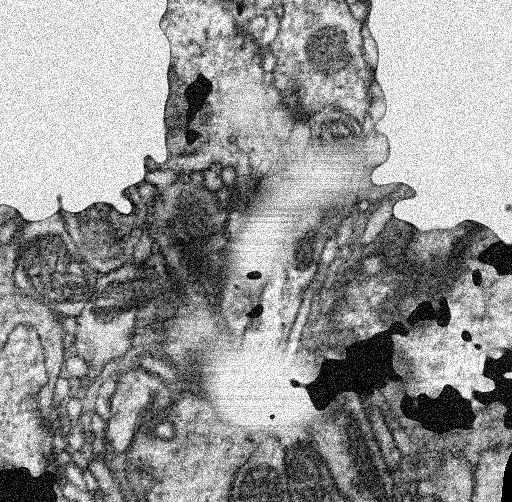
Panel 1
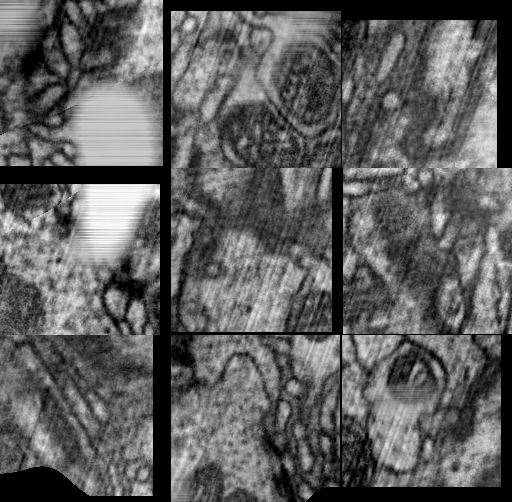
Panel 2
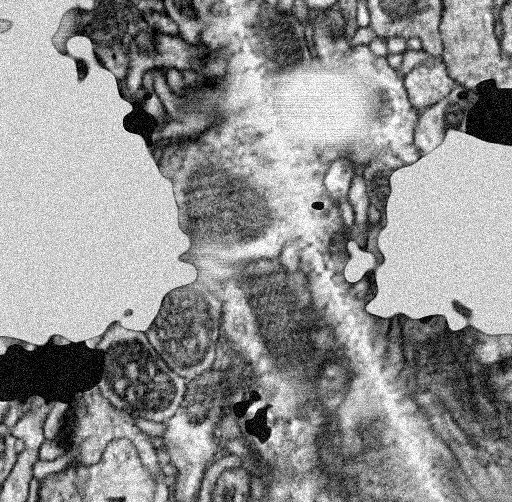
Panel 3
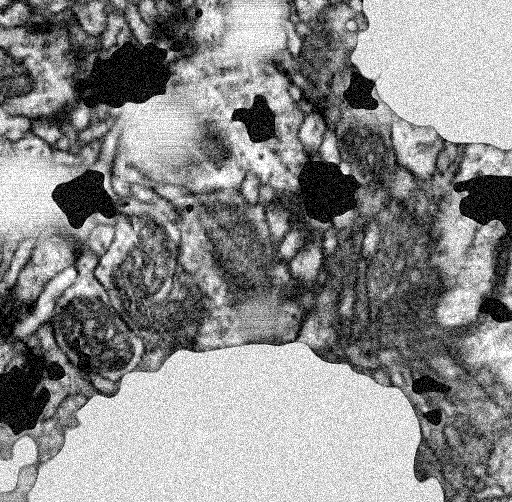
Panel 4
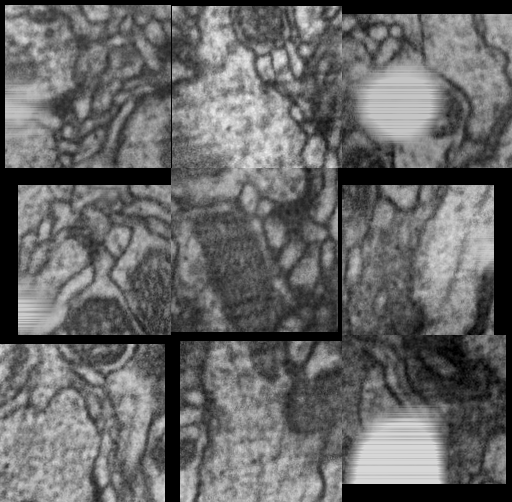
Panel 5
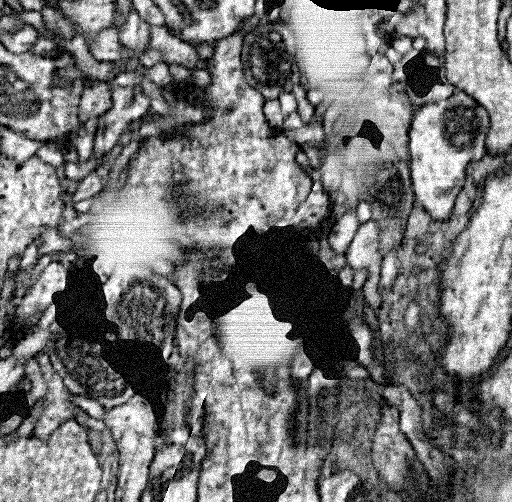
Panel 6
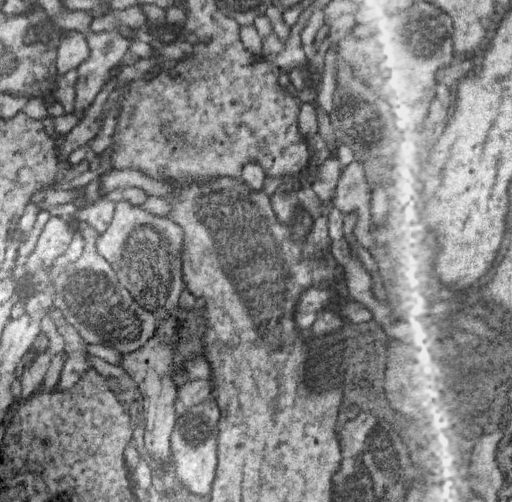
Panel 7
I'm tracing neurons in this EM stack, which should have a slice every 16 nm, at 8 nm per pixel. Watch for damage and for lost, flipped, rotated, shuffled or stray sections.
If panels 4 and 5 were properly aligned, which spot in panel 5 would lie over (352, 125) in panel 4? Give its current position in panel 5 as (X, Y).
(353, 155)

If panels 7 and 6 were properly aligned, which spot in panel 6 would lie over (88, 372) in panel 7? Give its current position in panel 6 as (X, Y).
(68, 421)

